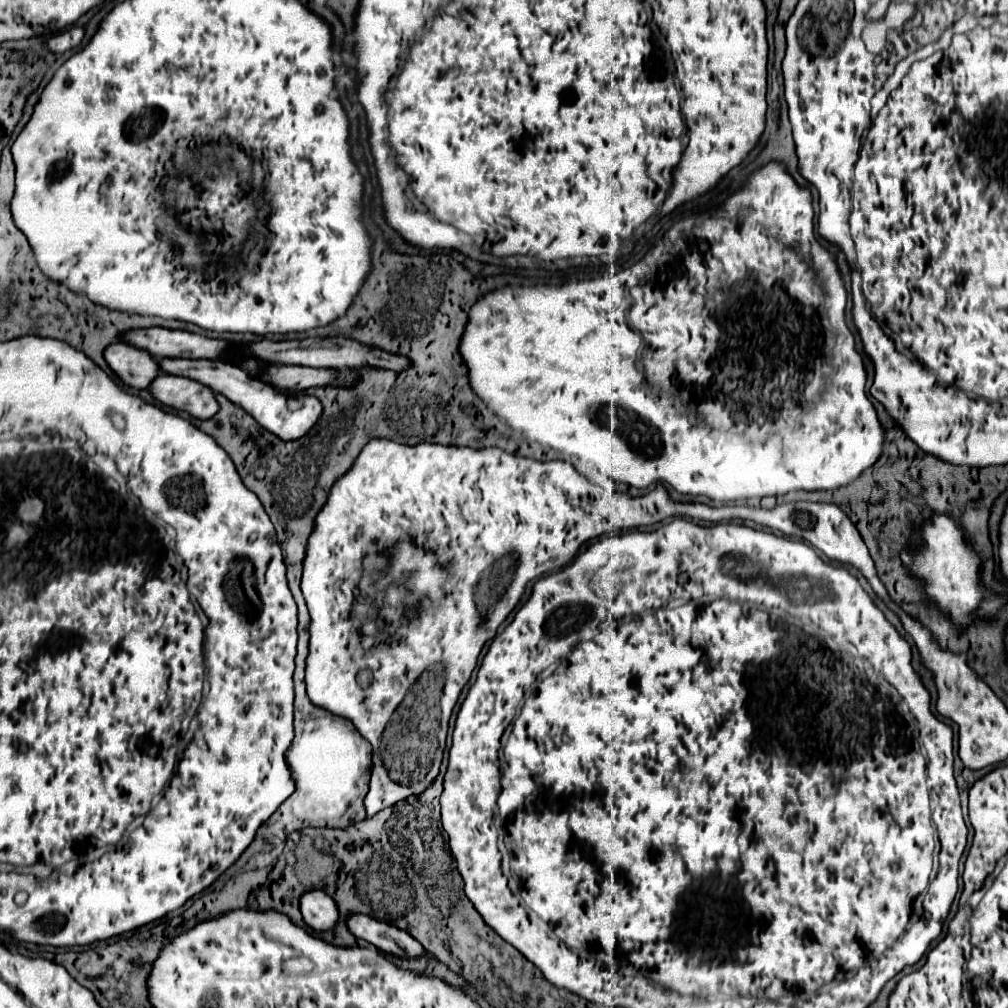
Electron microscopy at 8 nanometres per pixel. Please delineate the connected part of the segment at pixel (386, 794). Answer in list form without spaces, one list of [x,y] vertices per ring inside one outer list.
[[[373,753],[373,775],[371,775],[371,787],[365,797],[365,807],[367,807],[367,817],[375,815],[377,811],[395,805],[397,801],[409,797],[409,795],[419,795],[429,787],[439,771],[439,765],[431,769],[431,777],[427,781],[419,781],[419,785],[395,785],[391,777],[387,777],[387,769],[383,769],[383,761],[379,761],[379,753]]]

